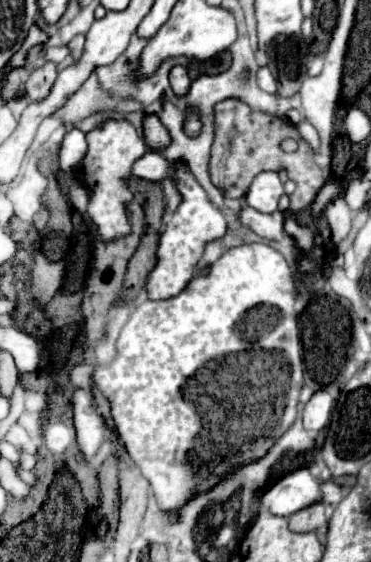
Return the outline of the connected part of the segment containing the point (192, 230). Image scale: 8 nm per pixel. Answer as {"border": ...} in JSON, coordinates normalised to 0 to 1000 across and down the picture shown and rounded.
{"border":[[[399,269],[383,283],[372,283],[372,290],[361,290],[361,315],[399,319],[410,326],[437,326],[447,315],[458,315],[458,319],[469,319],[474,336],[491,351],[474,379],[464,383],[458,397],[447,400],[447,407],[431,418],[426,447],[420,447],[426,464],[420,464],[420,475],[399,486],[399,496],[394,496],[399,532],[410,532],[410,536],[458,532],[458,528],[480,525],[501,511],[501,504],[518,496],[523,475],[539,464],[550,440],[609,418],[609,407],[615,407],[609,383],[561,354],[555,340],[534,329],[528,315],[518,311],[518,304],[507,301],[507,294],[496,286],[458,290],[431,272]]]}

